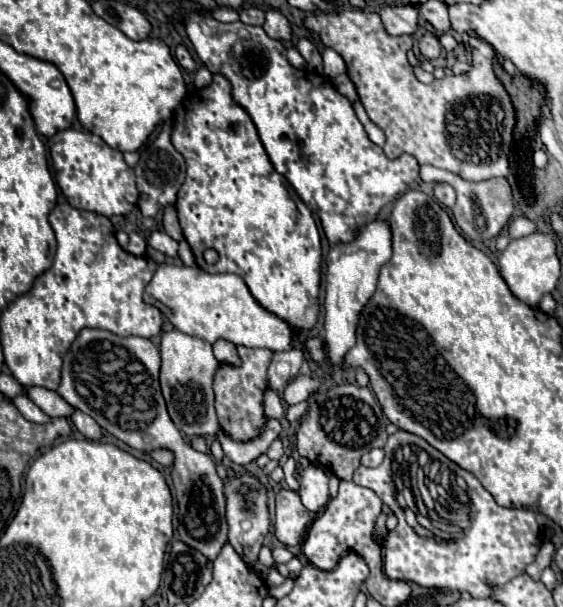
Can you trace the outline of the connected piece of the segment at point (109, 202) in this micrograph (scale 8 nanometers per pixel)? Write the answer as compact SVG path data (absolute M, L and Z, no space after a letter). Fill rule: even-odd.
M74 128L60 130L50 138L50 156L56 182L72 208L112 218L116 214L130 214L138 202L138 192L134 194L134 170L124 162L122 152L106 146L100 136Z

